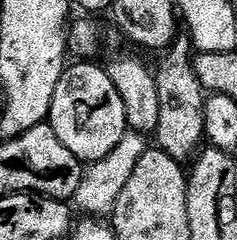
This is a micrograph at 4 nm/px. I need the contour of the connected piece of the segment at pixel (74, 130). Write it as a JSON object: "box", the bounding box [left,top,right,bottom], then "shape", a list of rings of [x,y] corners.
{"box":[50,62,128,162],"shape":[[[76,62],[65,67],[62,78],[58,82],[58,90],[54,90],[54,102],[50,123],[54,134],[58,134],[58,142],[70,150],[82,162],[91,162],[106,158],[128,131],[126,122],[126,106],[122,106],[122,97],[114,90],[114,82],[110,82],[107,71],[96,62]]]}

